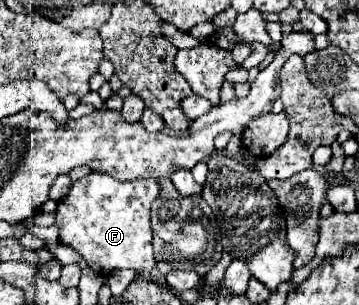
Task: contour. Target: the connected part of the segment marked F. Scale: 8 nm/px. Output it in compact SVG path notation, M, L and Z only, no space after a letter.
M92 172L74 182L70 194L58 202L54 214L56 226L60 228L60 242L72 246L98 274L122 268L152 272L156 262L152 256L150 206L156 198L158 182L154 178L118 182L108 174Z

